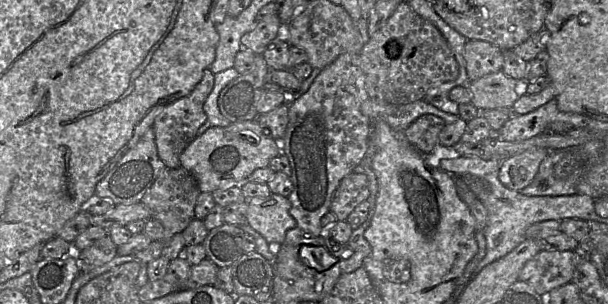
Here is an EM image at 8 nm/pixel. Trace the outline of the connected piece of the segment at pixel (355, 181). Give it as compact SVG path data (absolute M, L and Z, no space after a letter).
M351 172L339 183L333 193L330 211L339 221L345 221L350 213L370 195L369 181L365 173Z

